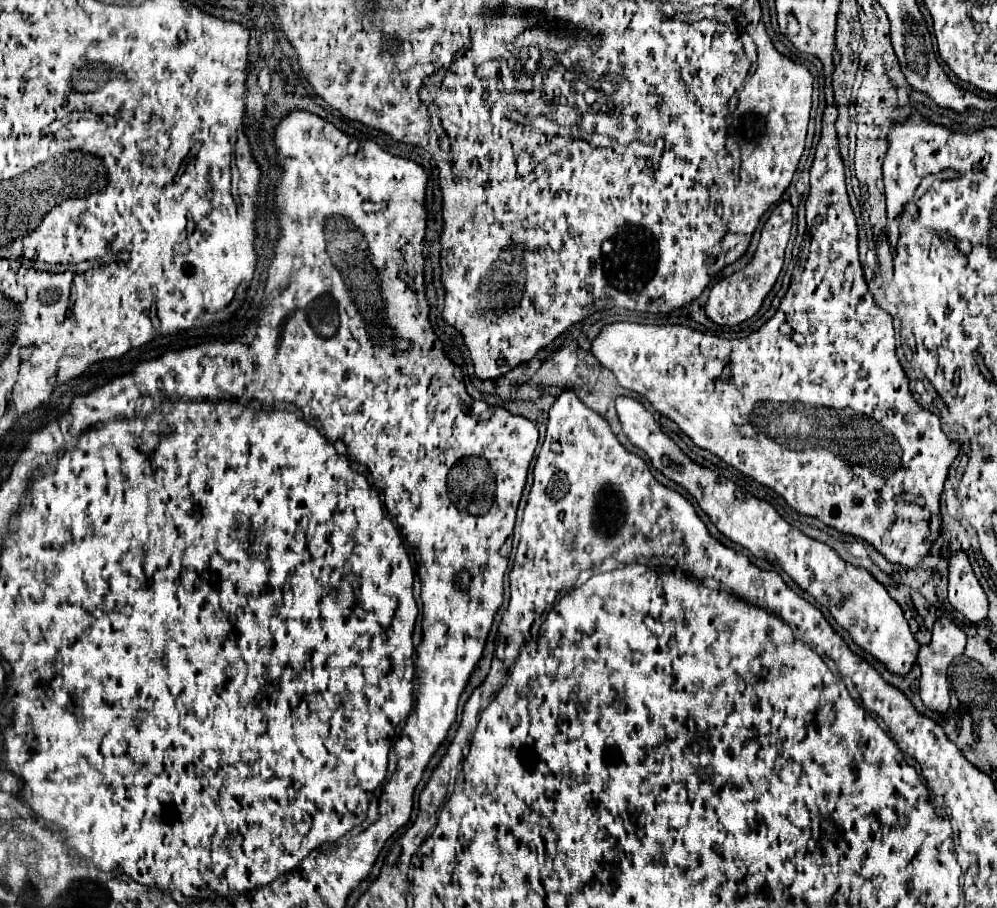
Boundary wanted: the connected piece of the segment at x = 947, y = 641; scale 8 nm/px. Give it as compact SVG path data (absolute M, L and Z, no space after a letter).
M938 617L934 623L934 633L932 633L932 643L920 647L918 653L918 665L922 669L922 677L920 677L920 695L922 701L928 709L944 713L950 707L950 695L948 695L948 681L946 681L946 669L952 663L954 655L964 653L966 647L966 633L962 627L958 627L952 619L948 617Z

